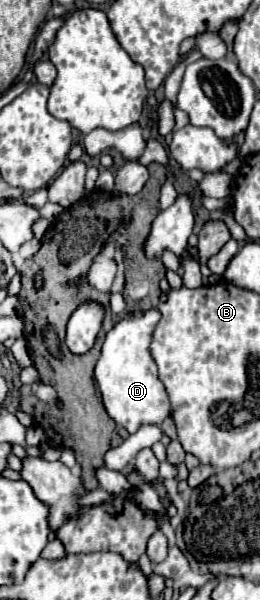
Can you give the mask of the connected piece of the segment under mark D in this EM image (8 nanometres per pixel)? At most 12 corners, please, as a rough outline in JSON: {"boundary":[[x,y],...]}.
{"boundary":[[158,309],[106,333],[95,380],[128,433],[170,401],[150,355]]}

